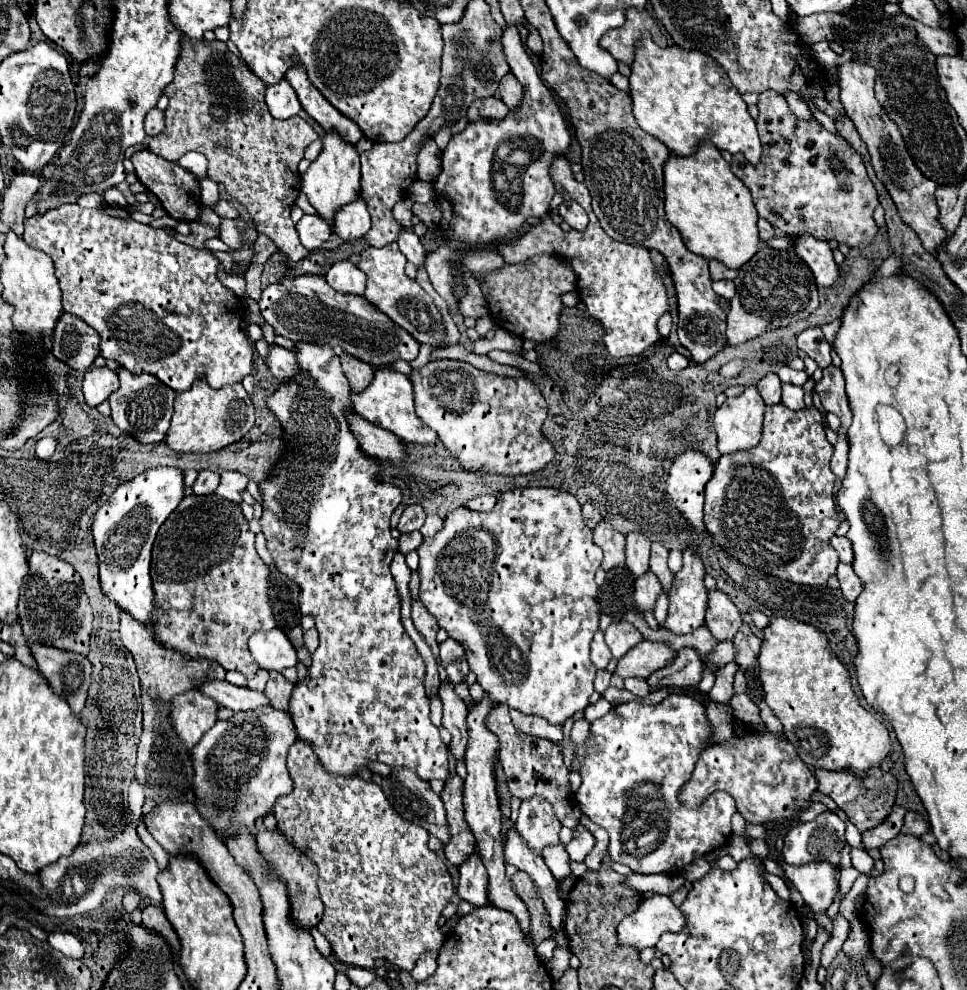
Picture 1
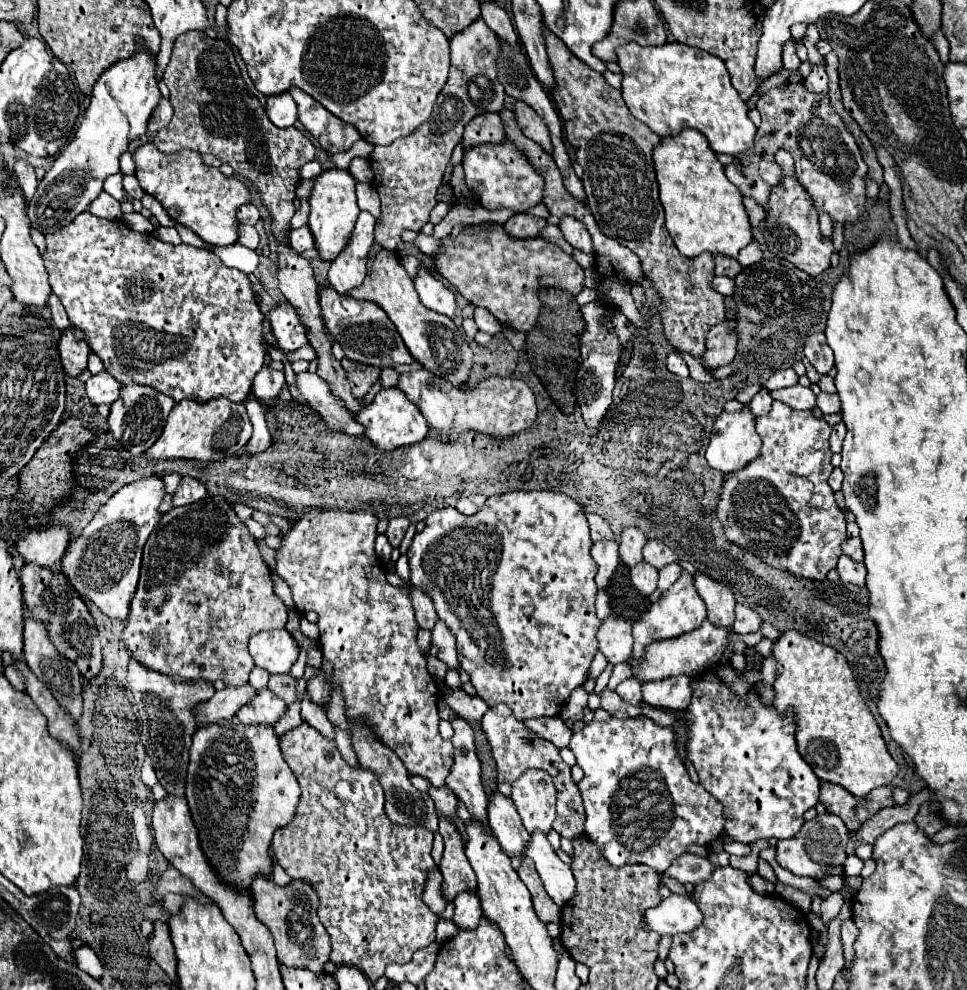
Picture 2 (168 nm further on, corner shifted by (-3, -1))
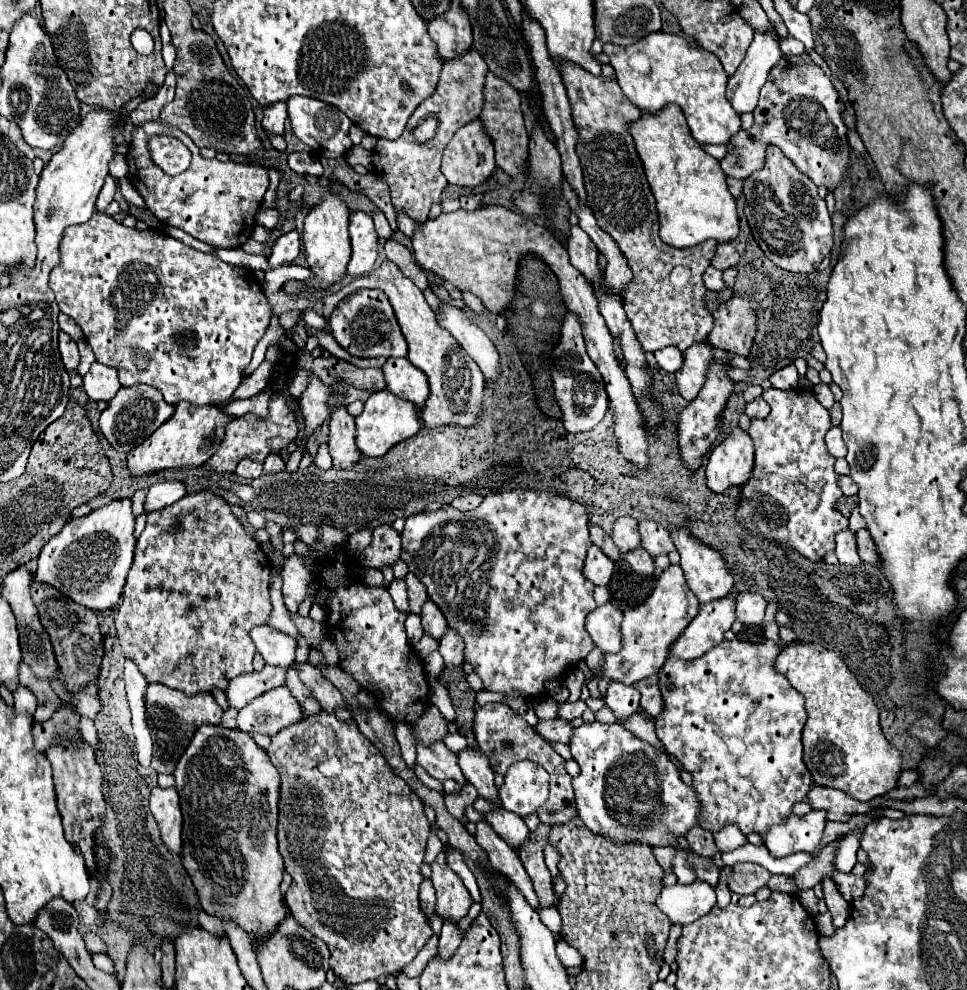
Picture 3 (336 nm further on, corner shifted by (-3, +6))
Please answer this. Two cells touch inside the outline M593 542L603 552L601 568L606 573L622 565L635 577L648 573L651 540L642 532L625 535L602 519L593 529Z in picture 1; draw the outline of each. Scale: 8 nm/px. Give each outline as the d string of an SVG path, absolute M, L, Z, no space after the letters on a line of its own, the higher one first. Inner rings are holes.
M602 519L593 529L593 542L603 552L601 568L606 573L625 565L625 534L615 530L612 524Z
M634 531L625 535L625 568L635 577L649 571L651 540L642 532Z

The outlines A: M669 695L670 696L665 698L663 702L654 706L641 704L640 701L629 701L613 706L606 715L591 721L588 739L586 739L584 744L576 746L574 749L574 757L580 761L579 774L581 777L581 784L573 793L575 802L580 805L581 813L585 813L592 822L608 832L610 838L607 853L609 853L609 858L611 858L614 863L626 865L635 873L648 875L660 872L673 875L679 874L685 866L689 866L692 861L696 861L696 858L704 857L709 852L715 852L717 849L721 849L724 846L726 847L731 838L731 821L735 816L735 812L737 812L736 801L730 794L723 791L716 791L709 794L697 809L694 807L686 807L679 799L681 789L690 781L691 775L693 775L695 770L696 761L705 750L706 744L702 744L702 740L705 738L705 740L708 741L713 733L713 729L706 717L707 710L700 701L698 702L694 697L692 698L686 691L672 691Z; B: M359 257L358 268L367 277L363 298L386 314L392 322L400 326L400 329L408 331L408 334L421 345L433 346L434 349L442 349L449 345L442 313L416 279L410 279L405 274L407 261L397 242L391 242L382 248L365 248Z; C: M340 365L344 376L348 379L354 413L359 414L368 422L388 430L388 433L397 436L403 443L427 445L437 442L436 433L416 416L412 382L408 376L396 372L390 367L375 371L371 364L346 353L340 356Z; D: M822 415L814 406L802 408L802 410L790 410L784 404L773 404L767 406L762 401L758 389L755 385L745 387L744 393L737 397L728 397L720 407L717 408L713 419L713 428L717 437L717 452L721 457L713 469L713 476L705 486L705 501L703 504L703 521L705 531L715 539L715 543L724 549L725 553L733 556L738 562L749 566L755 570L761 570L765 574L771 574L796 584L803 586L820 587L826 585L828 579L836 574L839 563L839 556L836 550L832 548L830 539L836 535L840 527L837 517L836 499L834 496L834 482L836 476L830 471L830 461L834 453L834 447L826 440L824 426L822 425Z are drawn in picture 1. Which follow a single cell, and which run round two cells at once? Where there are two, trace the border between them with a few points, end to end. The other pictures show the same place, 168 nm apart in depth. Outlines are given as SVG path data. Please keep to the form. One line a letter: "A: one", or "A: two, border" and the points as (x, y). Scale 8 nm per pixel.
A: one
B: one
C: two, border (375, 371), (366, 387), (362, 391), (352, 394)
D: two, border (766, 405), (763, 410), (762, 431), (759, 442), (750, 449), (743, 449), (721, 456)

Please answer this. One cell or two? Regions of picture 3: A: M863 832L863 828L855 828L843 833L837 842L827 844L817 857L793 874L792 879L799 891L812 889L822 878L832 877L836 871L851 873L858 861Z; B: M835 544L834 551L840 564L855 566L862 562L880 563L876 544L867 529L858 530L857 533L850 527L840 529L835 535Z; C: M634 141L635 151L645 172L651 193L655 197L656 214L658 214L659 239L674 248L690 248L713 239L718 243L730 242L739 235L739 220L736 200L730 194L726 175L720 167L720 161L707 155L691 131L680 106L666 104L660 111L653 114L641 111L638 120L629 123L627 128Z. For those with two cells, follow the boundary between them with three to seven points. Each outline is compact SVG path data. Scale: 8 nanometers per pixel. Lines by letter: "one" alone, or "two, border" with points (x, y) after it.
A: two, border (836, 842), (832, 860), (832, 865), (836, 870)
B: two, border (856, 533), (856, 548), (862, 561)
C: one

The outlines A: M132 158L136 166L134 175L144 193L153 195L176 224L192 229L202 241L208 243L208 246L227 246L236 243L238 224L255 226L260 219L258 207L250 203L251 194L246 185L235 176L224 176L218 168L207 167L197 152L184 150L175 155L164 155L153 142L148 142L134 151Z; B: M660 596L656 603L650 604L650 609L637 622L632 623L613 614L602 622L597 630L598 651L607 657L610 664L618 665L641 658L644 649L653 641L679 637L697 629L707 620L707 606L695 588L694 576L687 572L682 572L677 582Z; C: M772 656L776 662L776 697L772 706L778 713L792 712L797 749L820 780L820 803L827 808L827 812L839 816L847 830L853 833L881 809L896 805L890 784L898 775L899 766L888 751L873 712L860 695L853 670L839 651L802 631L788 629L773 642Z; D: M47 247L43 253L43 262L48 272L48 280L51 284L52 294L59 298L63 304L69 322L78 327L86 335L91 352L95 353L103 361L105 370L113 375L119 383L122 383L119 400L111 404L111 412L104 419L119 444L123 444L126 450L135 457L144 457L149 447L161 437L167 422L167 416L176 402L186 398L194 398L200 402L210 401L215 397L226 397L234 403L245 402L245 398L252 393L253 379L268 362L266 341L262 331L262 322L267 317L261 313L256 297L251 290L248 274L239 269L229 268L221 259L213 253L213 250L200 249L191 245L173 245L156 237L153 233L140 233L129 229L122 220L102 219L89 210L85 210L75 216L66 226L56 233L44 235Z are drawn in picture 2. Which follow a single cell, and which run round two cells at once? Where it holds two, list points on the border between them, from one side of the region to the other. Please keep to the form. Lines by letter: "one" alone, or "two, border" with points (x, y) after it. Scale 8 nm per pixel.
A: two, border (249, 203), (242, 204), (234, 213), (238, 223)
B: two, border (633, 623), (631, 625), (633, 640), (631, 658)
C: two, border (820, 782), (822, 780), (835, 782), (857, 796), (862, 796), (877, 786), (889, 786)
D: two, border (122, 385), (131, 383), (146, 384), (167, 394), (175, 402)

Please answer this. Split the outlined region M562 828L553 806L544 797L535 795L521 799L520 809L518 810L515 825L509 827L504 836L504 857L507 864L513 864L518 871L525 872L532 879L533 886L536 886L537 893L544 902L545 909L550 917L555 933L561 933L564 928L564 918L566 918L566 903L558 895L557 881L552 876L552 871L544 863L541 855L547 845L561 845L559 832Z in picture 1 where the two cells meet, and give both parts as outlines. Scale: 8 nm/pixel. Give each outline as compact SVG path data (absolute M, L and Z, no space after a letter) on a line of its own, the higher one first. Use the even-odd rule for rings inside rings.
M539 795L521 799L515 827L537 855L542 855L547 845L561 845L559 832L562 824L552 804Z
M515 825L509 827L504 836L504 857L507 864L513 864L518 871L525 872L536 886L537 893L544 902L545 909L550 917L555 933L561 933L566 918L566 903L558 895L557 881L552 871L544 863L541 855L533 853L528 844L517 833Z

